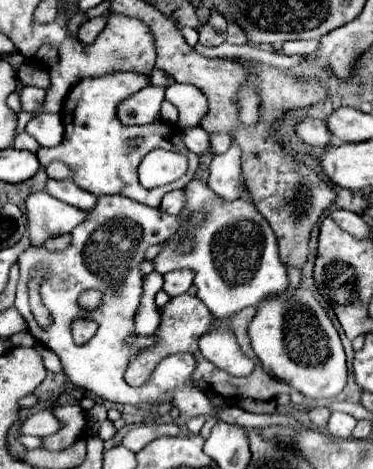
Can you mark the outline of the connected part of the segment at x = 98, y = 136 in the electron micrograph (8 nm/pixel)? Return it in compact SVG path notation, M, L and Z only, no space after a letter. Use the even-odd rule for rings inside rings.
M108 73L100 77L84 77L80 79L68 93L64 107L62 107L62 121L64 123L64 141L58 147L52 149L40 149L36 153L38 161L42 167L50 165L54 159L64 161L72 169L72 179L78 187L90 191L92 195L124 195L128 199L134 199L138 203L144 203L148 207L158 207L162 197L174 189L182 189L188 185L188 181L194 177L196 167L198 167L198 155L188 153L184 143L180 141L178 133L180 129L176 125L160 123L160 125L142 125L142 127L124 127L116 119L116 105L130 97L132 93L140 91L142 87L148 85L148 77L138 75L138 73ZM132 137L142 137L144 143L140 147L126 147L126 141ZM152 149L166 149L166 151L176 151L188 157L188 171L184 177L178 181L156 187L156 189L144 189L138 183L138 165L144 159L146 153Z

